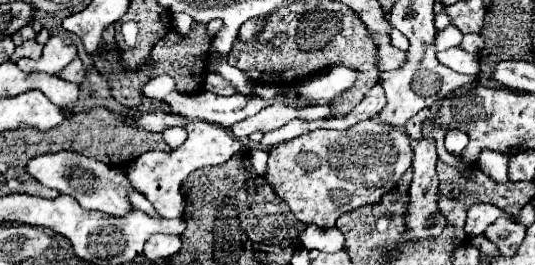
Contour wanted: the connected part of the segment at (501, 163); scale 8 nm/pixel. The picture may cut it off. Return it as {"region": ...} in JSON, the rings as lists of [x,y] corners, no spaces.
{"region":[[[482,152],[478,164],[482,164],[484,174],[496,182],[508,182],[508,156],[498,152]]]}

